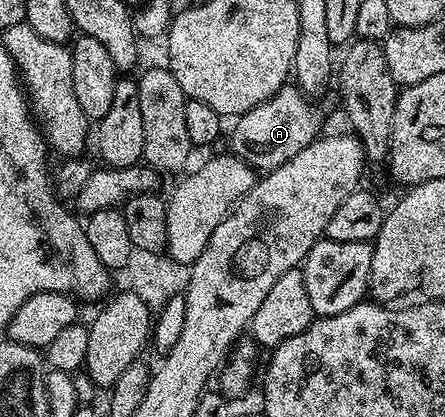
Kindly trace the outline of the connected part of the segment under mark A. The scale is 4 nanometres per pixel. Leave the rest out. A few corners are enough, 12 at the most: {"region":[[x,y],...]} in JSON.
{"region":[[298,87],[234,120],[230,154],[259,173],[320,138],[323,115]]}

